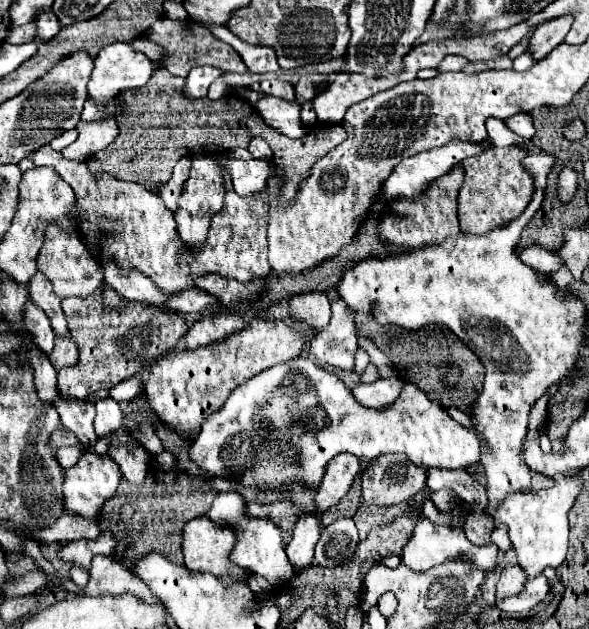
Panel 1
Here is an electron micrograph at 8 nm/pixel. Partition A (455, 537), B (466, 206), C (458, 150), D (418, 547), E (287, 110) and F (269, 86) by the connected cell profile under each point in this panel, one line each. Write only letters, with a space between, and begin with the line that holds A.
A D
B
C
E
F

